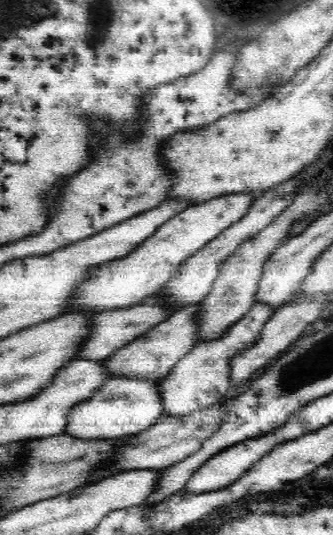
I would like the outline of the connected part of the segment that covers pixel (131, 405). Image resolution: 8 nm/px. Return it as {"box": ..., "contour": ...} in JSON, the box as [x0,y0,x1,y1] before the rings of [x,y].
{"box":[64,377,163,441],"contour":[[[117,377],[107,380],[89,398],[79,402],[68,415],[64,433],[85,441],[109,441],[128,437],[149,429],[163,415],[158,385],[161,380],[143,381]]]}

